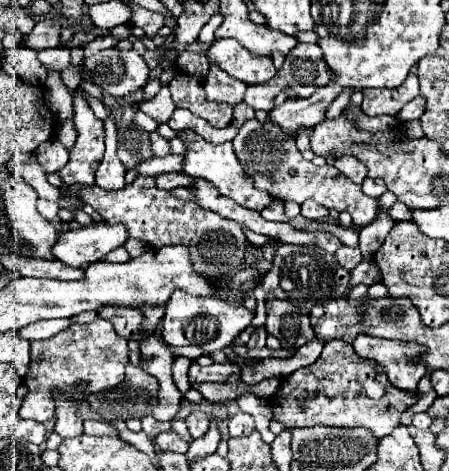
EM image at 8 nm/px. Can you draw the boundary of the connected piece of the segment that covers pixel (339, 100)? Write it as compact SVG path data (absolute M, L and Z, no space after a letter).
M352 91L342 92L331 104L326 113L326 119L334 119L342 113L343 109L349 104Z

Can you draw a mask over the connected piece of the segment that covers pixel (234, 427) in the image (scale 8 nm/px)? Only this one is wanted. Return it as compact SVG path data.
M236 413L230 421L228 421L228 431L232 437L242 437L242 435L250 435L254 431L254 419L248 413Z

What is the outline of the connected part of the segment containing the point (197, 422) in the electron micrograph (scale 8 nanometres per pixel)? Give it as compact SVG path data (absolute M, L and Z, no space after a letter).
M192 411L192 413L186 417L186 425L188 425L190 435L192 435L194 439L198 439L198 437L202 437L202 435L208 431L210 421L208 421L206 413L202 413L202 411Z

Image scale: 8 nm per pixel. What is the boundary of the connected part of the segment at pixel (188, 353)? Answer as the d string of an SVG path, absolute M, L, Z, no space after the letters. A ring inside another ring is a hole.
M169 346L174 356L182 355L188 357L191 360L196 360L199 356L203 355L203 350L196 346Z

